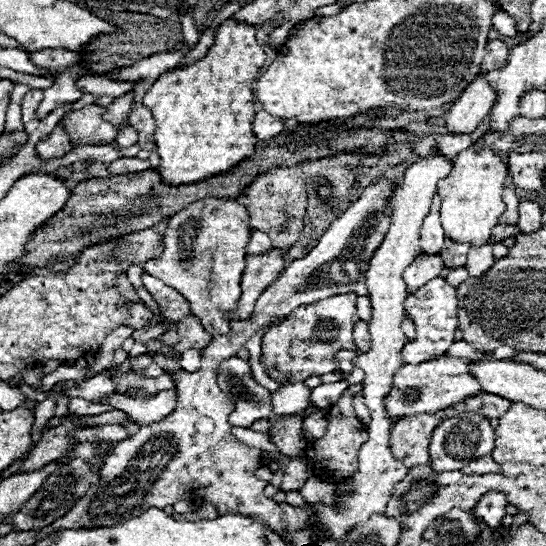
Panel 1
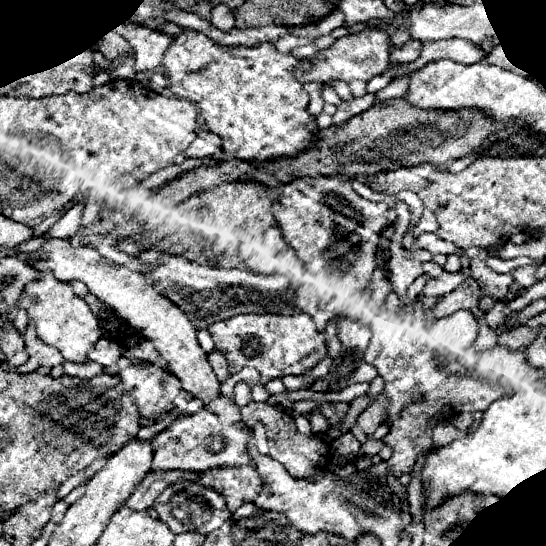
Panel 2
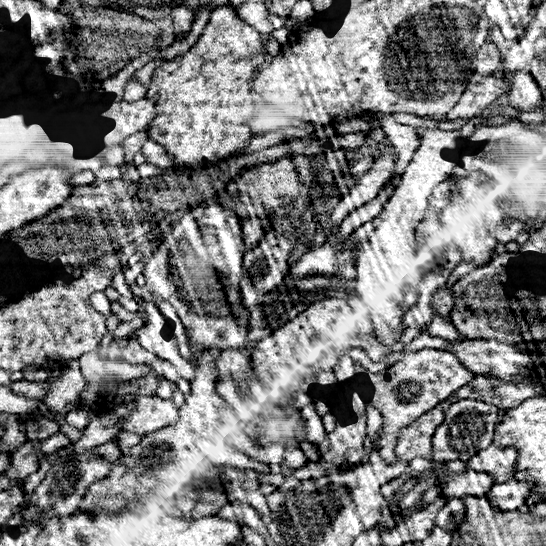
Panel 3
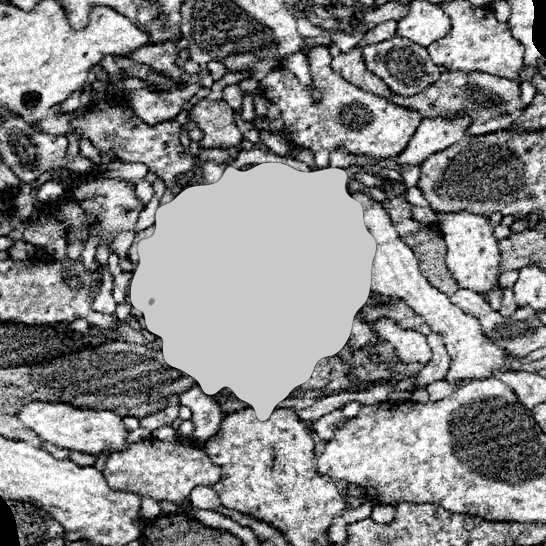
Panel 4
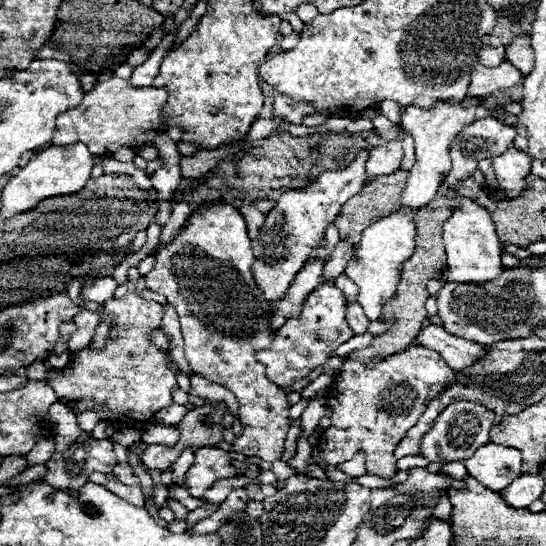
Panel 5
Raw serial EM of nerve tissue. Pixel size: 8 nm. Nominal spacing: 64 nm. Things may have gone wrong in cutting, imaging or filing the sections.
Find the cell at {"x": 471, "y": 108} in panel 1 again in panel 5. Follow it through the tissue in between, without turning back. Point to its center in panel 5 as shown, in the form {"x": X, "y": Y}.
{"x": 485, "y": 82}

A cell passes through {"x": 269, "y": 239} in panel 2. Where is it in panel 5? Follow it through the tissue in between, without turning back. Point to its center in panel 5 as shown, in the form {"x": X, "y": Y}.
{"x": 253, "y": 216}

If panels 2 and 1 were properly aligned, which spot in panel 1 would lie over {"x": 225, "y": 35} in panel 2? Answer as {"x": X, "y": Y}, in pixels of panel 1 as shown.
{"x": 193, "y": 38}

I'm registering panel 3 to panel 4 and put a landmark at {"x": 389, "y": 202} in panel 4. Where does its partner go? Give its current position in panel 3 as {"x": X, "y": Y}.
{"x": 409, "y": 300}

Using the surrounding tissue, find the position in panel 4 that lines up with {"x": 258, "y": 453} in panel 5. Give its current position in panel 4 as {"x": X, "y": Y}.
{"x": 204, "y": 106}

